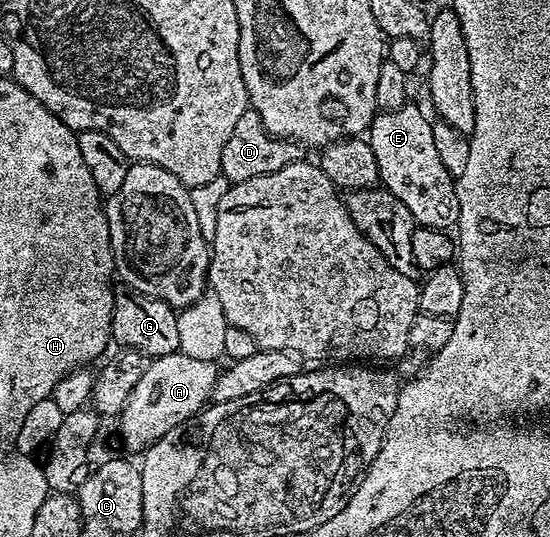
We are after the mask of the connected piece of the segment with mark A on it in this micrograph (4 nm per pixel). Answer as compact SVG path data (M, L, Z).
M175 351L169 355L155 356L149 362L134 393L118 416L120 439L132 451L143 453L154 441L166 437L170 429L182 425L199 415L212 399L218 367L215 362L200 362Z

